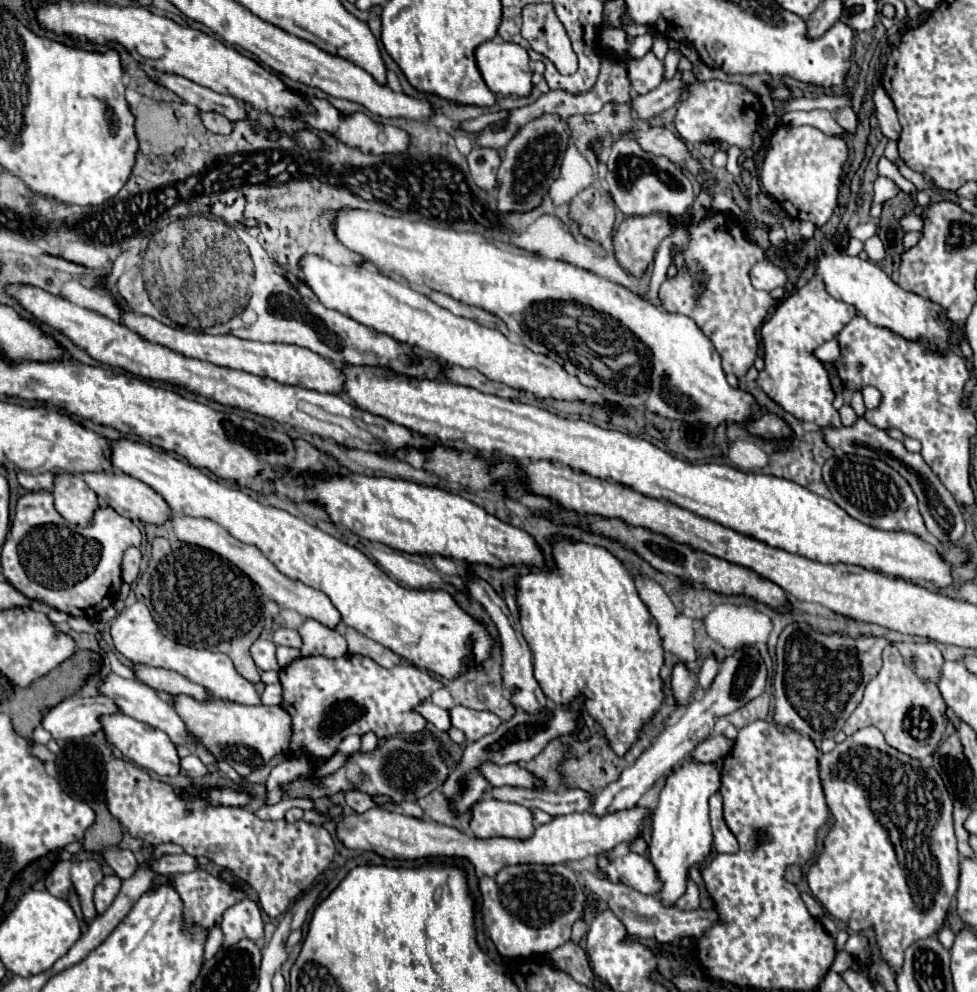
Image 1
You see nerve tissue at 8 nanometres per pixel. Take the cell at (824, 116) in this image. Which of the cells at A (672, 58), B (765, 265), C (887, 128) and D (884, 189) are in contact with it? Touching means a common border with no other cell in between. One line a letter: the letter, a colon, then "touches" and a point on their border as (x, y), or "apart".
A: apart
B: apart
C: apart
D: apart

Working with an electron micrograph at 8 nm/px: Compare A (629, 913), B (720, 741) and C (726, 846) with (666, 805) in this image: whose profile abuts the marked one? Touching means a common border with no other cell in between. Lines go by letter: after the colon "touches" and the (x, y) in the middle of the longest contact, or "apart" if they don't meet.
A: touches (663, 901)
B: touches (701, 761)
C: touches (710, 819)

